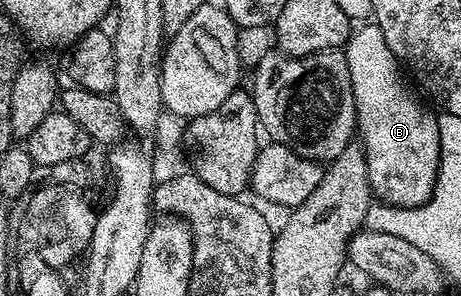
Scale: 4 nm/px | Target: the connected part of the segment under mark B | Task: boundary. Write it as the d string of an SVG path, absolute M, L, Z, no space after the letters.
M378 25L356 26L345 44L345 54L355 98L357 135L362 142L363 152L367 154L369 181L374 198L393 207L423 206L434 194L435 182L439 178L443 149L439 140L438 118L423 108L422 101L413 92L407 91L407 83L403 80L404 68L395 58L393 49L389 49L385 33L381 33Z

